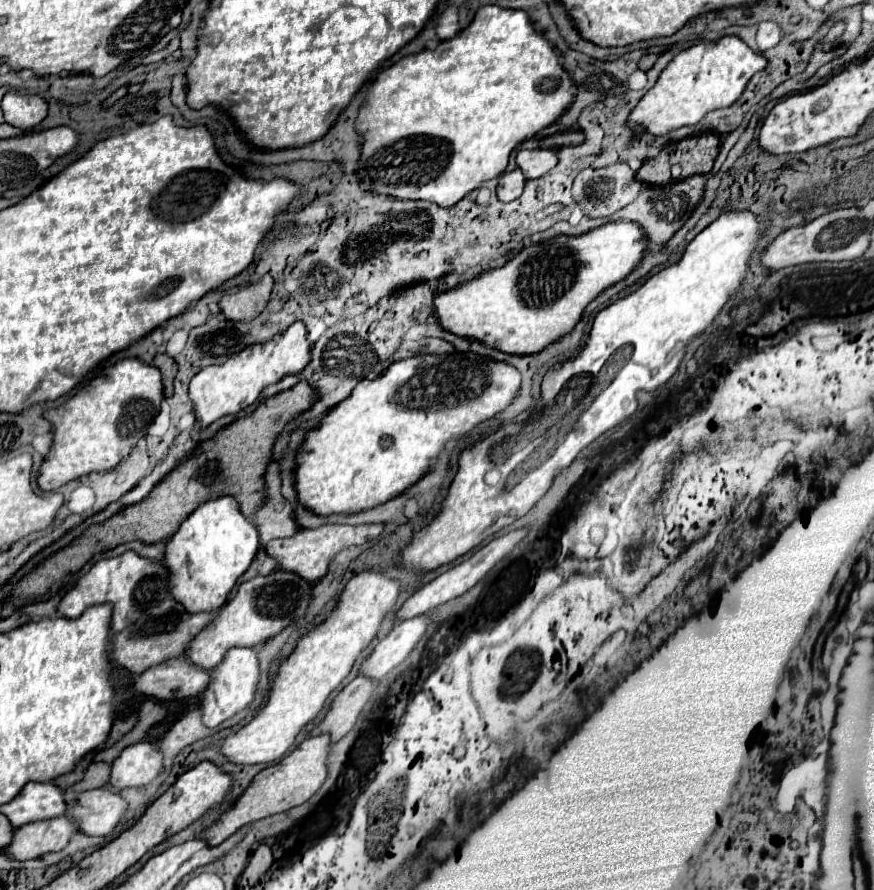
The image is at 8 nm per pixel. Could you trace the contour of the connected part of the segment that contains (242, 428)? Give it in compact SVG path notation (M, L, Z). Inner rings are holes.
M300 380L294 388L280 392L268 400L264 400L250 416L238 418L230 426L222 428L214 438L206 440L194 454L182 460L140 504L132 504L120 510L116 516L108 518L102 524L90 526L80 538L76 538L70 546L58 550L54 556L36 566L28 576L24 576L18 586L12 590L12 600L8 604L34 604L54 596L66 582L68 574L76 574L94 552L104 552L116 548L122 542L142 540L142 542L158 542L168 540L180 524L204 502L220 498L224 494L234 496L240 502L240 508L248 518L256 514L256 510L266 500L266 482L264 472L272 458L274 438L284 430L284 426L296 416L304 414L318 400L316 390Z

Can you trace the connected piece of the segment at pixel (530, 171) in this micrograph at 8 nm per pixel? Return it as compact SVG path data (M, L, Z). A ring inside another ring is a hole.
M536 148L536 150L520 150L516 162L520 164L520 170L524 172L526 180L536 180L548 174L558 164L558 158L552 150Z

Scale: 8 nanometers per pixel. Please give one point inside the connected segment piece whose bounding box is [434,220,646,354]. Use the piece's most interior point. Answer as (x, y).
(537, 297)

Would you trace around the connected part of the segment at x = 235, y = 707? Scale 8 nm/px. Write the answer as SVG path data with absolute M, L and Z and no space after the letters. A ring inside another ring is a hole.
M232 648L224 658L224 664L218 664L212 672L212 684L204 690L200 702L204 708L204 722L210 726L218 726L220 722L232 718L246 706L254 702L258 682L260 682L260 660L254 648Z

